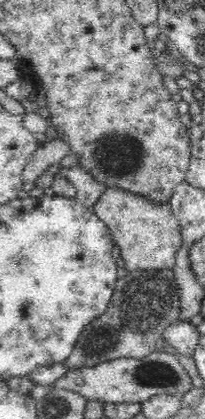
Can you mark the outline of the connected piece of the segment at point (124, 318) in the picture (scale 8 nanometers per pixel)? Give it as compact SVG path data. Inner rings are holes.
M172 269L128 271L125 276L117 278L112 300L108 303L106 312L82 330L72 354L64 364L69 370L76 370L82 367L94 367L102 362L110 362L118 358L148 357L152 352L157 351L156 344L162 338L164 330L179 321L181 321L180 301Z

